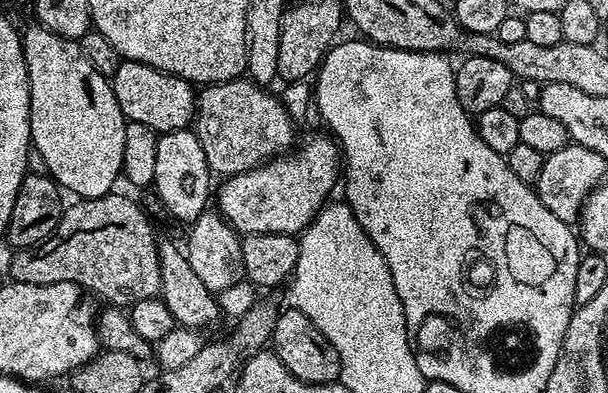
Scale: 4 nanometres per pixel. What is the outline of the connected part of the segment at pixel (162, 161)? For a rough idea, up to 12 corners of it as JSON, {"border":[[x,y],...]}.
{"border":[[194,130],[157,141],[153,190],[190,225],[212,198],[213,172]]}

